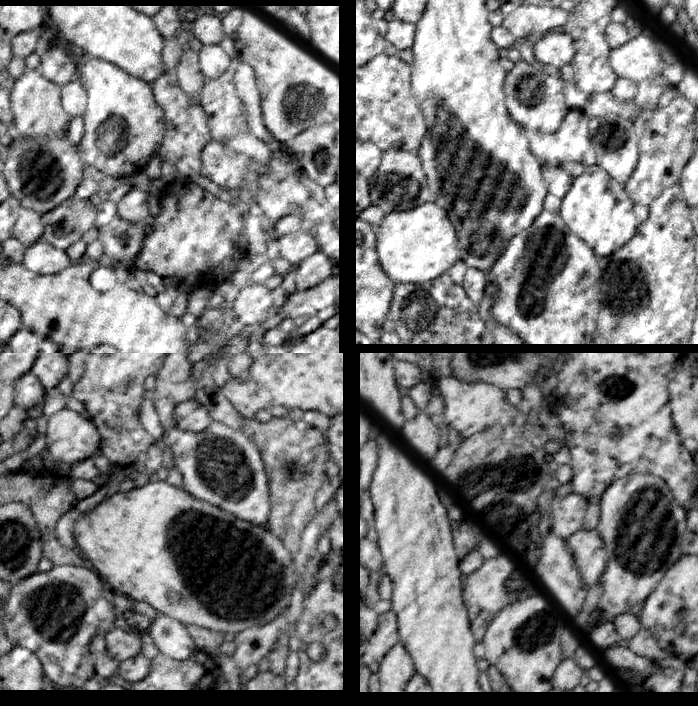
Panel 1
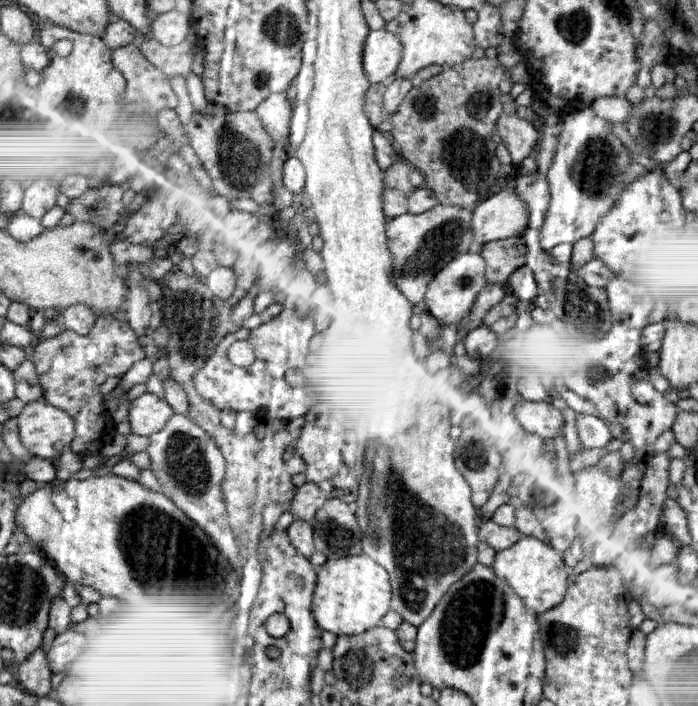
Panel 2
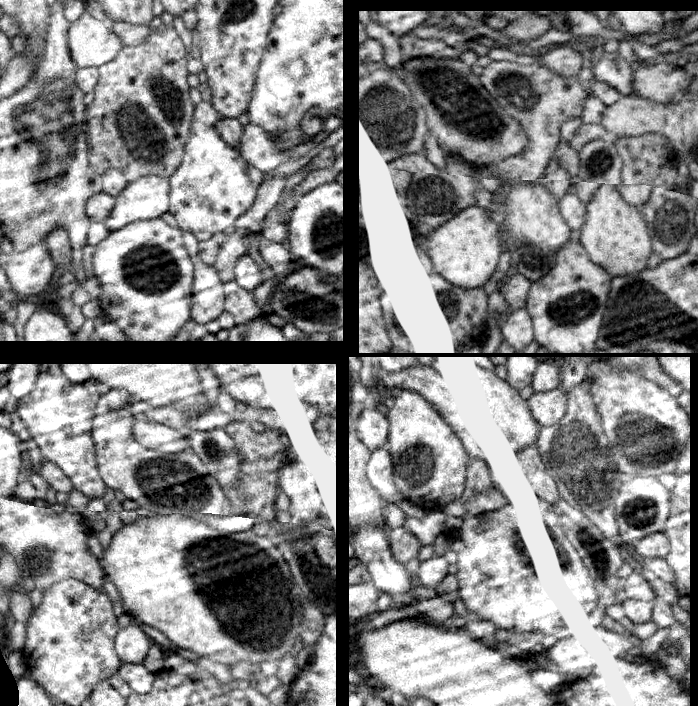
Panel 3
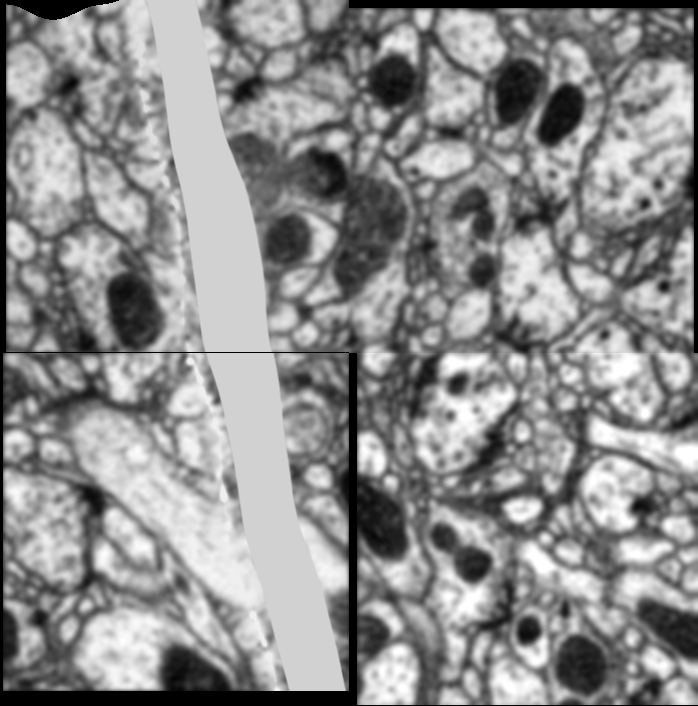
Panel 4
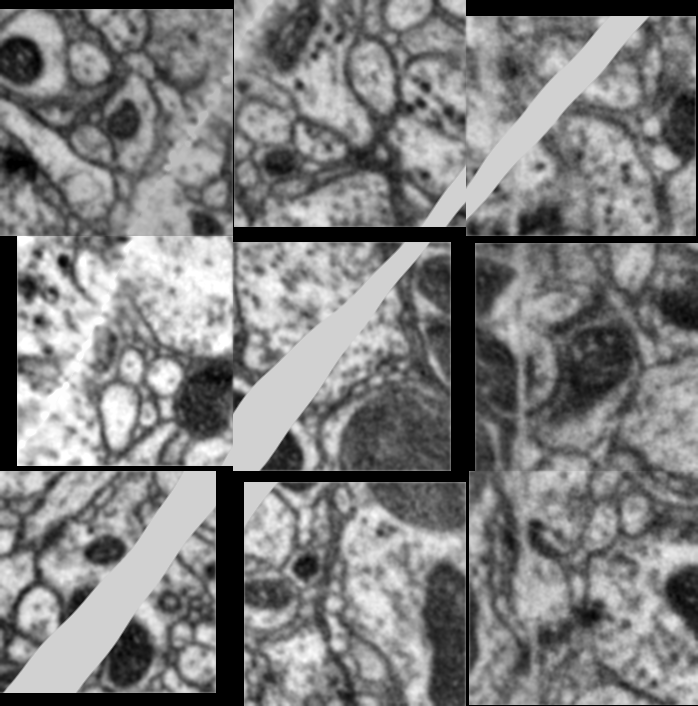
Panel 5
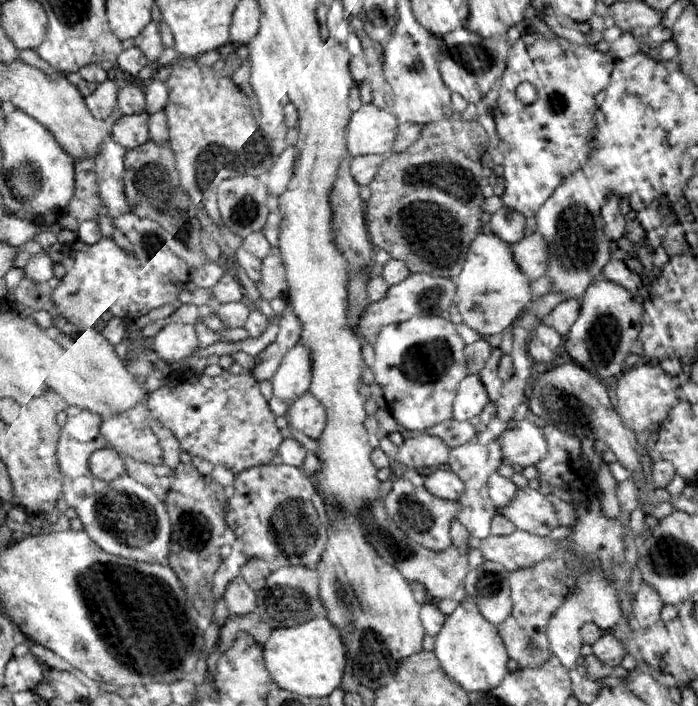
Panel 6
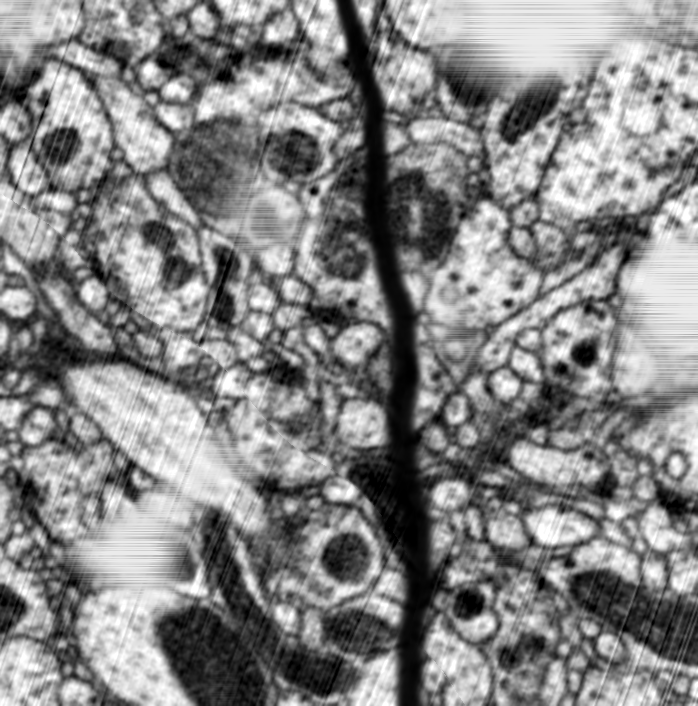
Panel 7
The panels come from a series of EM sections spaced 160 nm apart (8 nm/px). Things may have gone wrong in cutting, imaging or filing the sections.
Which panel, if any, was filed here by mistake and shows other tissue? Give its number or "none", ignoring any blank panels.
5

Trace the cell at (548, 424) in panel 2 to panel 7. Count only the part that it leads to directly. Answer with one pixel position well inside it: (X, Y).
(553, 527)

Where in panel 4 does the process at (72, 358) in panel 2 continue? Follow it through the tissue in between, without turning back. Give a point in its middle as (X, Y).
(43, 517)

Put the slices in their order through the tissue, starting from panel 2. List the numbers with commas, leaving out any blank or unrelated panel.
2, 1, 6, 3, 7, 4

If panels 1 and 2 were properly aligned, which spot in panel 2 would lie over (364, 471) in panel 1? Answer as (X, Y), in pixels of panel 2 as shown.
(295, 119)

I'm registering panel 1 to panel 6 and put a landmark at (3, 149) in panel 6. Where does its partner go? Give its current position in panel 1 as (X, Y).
(86, 97)

